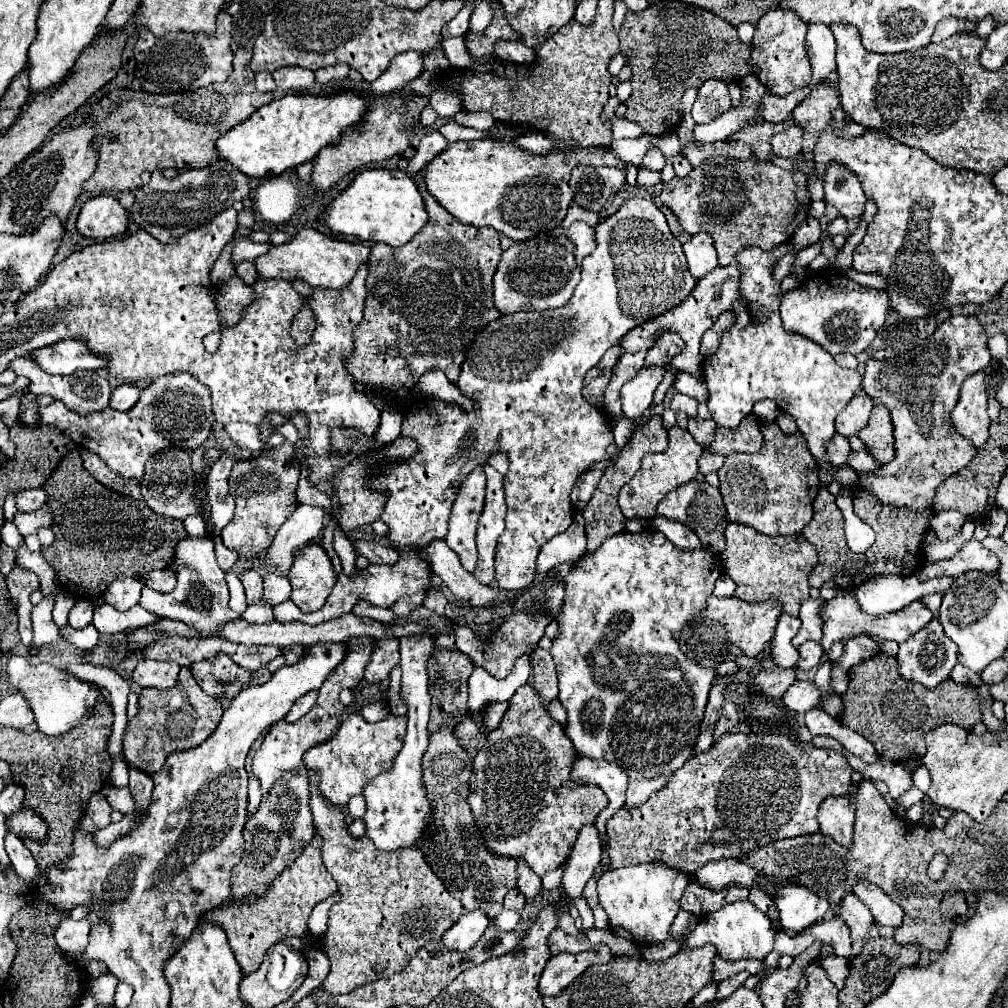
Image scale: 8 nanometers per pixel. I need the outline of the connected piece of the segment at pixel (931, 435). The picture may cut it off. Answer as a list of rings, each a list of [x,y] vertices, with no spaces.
[[[951,316],[933,336],[903,356],[893,360],[867,360],[863,374],[861,388],[891,412],[897,456],[889,464],[883,464],[879,474],[859,474],[859,486],[873,492],[883,504],[905,506],[913,512],[931,510],[929,526],[941,540],[955,536],[965,518],[959,512],[935,512],[935,492],[947,476],[965,468],[975,452],[971,440],[953,432],[949,414],[957,404],[963,380],[987,368],[989,362],[987,336],[979,320],[975,316]]]

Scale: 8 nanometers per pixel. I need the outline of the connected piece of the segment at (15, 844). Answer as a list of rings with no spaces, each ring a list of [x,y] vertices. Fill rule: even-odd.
[[[15,834],[5,836],[5,850],[17,875],[22,880],[33,880],[39,875],[40,868],[30,850]]]

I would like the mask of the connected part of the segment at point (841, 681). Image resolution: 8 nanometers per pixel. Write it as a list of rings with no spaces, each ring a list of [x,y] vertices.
[[[833,666],[831,668],[831,680],[833,680],[833,686],[835,686],[837,694],[843,694],[845,688],[847,688],[847,684],[849,684],[847,672],[843,668],[839,668],[839,666]]]

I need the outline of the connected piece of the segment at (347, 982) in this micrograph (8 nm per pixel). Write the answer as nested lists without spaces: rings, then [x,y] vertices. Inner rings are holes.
[[[309,770],[307,774],[311,812],[315,828],[323,838],[323,864],[341,892],[341,900],[329,910],[329,928],[323,940],[325,954],[331,960],[323,988],[331,994],[345,994],[361,984],[401,972],[423,946],[431,940],[441,940],[465,908],[435,876],[419,848],[379,852],[365,836],[351,838],[347,834],[345,814],[325,804],[317,788],[319,776]],[[371,968],[379,976],[371,976]]]

